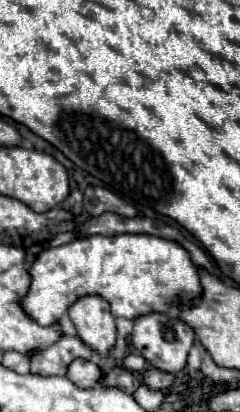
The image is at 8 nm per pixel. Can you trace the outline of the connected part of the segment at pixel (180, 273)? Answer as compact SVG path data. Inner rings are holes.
M89 235L61 247L43 249L41 253L37 253L35 261L29 265L27 271L29 271L31 283L29 283L27 295L21 299L21 307L35 323L43 327L55 325L67 313L67 309L79 297L85 297L85 295L103 297L111 305L113 317L135 319L151 311L155 313L165 311L167 307L175 305L177 299L193 299L193 297L199 297L201 293L199 273L197 273L197 267L191 263L189 253L175 241L167 241L153 235L113 235L113 237Z

